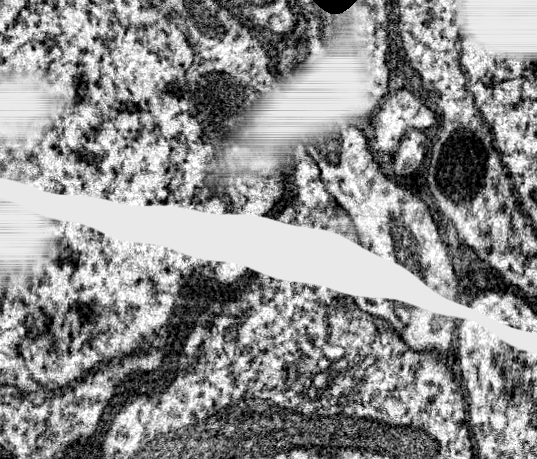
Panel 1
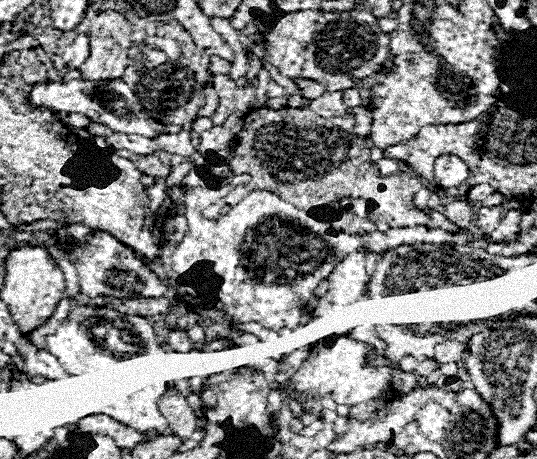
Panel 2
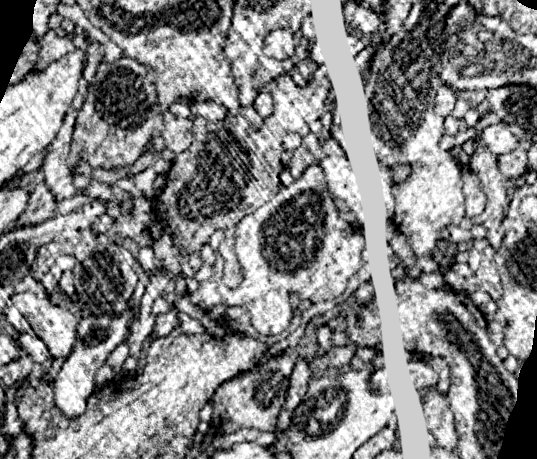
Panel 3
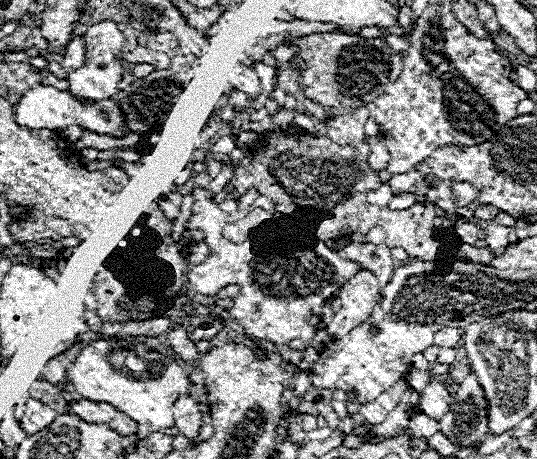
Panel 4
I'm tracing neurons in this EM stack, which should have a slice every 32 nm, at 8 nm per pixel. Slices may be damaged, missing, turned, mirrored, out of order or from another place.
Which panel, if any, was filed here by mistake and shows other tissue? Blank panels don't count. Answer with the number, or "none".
1

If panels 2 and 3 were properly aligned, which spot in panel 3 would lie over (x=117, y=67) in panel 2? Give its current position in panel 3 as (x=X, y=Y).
(x=63, y=318)

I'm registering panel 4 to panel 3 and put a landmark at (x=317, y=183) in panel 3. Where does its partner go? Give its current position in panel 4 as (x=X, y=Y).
(x=346, y=274)

